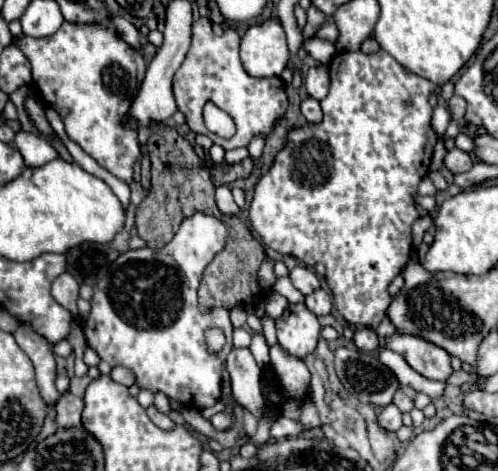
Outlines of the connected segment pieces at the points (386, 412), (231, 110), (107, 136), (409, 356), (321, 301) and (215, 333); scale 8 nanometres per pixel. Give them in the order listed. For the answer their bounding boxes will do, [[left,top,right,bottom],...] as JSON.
[[379,403,403,431],[173,17,287,149],[18,23,147,183],[387,333,453,381],[305,289,333,317],[207,329,225,351]]

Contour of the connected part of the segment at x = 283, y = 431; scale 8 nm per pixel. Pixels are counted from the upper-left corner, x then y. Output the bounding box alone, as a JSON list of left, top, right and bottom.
[271,417,305,439]

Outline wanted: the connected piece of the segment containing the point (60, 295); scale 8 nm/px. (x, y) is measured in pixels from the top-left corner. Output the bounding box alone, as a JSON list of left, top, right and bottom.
[51,273,79,319]

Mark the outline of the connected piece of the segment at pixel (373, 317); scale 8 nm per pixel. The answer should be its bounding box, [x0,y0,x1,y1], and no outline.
[249,49,439,329]

